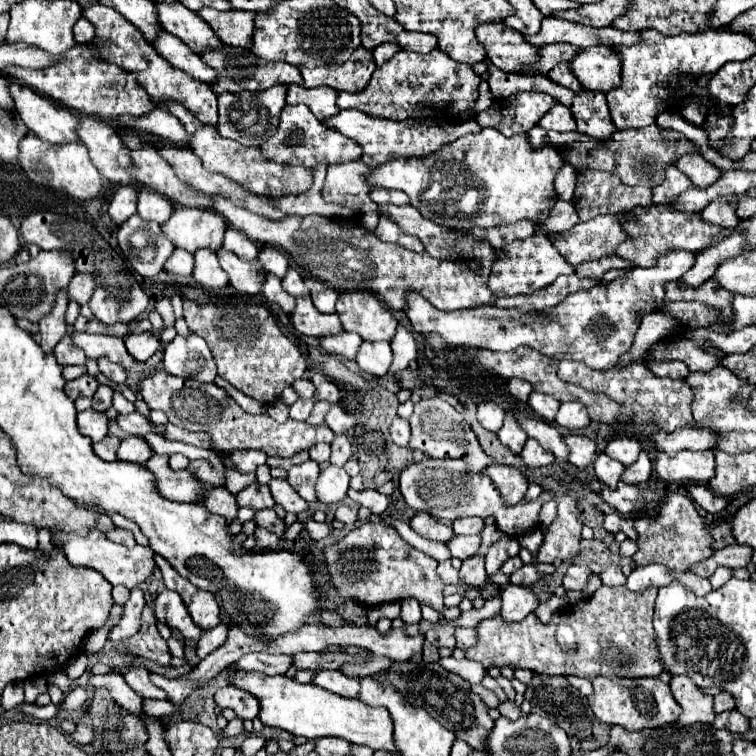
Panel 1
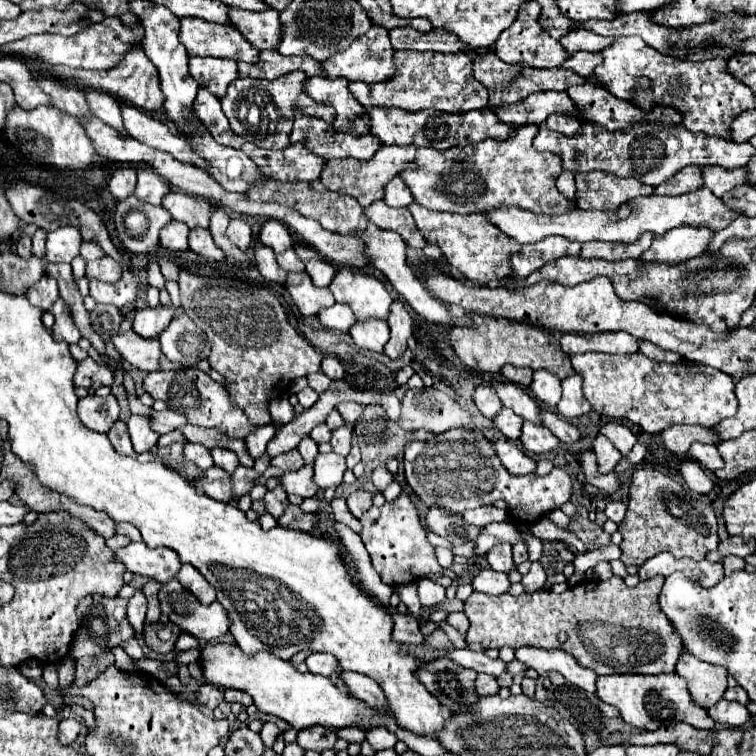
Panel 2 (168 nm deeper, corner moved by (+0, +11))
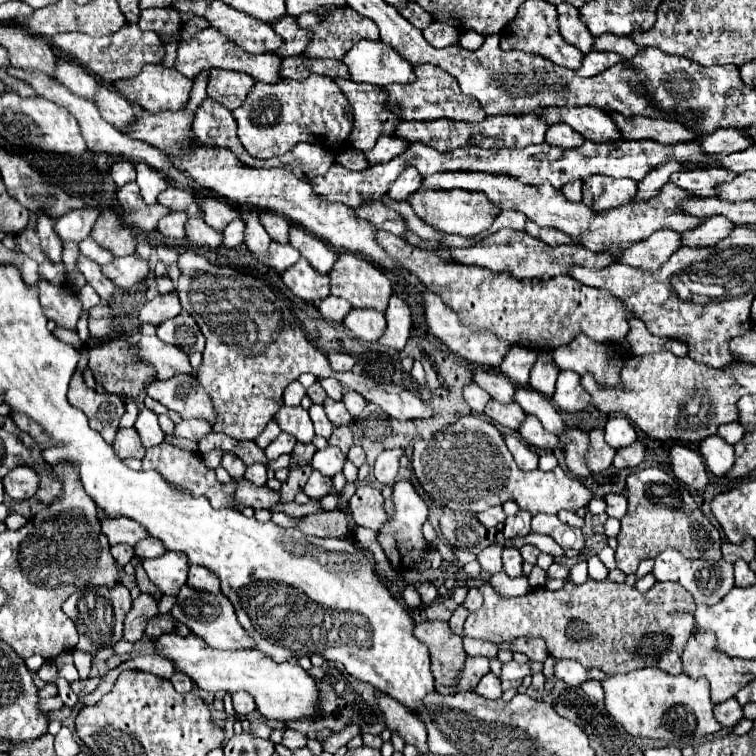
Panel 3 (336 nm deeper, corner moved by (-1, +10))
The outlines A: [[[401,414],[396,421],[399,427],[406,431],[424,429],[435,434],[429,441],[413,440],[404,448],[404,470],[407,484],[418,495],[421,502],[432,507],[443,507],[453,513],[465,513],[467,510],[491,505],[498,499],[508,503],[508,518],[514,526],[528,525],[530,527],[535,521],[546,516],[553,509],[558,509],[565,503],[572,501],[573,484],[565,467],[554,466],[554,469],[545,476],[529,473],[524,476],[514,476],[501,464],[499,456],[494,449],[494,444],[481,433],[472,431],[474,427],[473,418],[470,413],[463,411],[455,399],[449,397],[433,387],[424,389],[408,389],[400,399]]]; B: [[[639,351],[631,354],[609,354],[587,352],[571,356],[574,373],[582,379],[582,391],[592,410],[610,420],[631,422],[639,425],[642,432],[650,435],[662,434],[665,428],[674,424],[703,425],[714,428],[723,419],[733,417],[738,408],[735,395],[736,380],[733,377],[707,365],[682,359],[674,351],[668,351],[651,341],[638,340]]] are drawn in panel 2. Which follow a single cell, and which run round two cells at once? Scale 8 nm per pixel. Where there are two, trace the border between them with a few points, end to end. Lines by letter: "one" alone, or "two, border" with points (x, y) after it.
A: two, border (471, 430), (466, 427), (451, 427), (435, 434)
B: two, border (639, 352), (642, 352), (651, 359), (667, 362), (676, 362), (681, 357)

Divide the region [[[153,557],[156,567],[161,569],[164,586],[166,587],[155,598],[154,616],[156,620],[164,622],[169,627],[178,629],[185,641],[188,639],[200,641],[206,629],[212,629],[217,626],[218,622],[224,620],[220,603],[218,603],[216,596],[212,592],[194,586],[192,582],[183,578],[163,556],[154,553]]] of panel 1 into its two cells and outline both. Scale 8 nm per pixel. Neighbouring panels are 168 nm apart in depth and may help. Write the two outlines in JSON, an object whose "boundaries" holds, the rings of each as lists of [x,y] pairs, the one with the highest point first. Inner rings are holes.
{"boundaries":[[[[154,553],[153,557],[156,567],[161,569],[164,586],[168,590],[178,592],[195,625],[204,630],[212,629],[224,620],[220,603],[212,592],[194,586],[183,578],[160,554]]],[[[162,590],[155,598],[154,605],[154,616],[157,621],[178,629],[185,641],[200,641],[205,630],[195,625],[178,592]]]]}

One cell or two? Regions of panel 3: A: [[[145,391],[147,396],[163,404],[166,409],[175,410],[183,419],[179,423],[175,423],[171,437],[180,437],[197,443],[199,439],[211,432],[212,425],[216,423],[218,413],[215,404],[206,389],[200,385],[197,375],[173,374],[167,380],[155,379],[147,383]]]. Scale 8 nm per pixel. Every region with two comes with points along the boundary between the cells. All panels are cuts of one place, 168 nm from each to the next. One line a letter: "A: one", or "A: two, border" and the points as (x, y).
A: two, border (183, 419), (189, 417), (202, 418), (211, 425)

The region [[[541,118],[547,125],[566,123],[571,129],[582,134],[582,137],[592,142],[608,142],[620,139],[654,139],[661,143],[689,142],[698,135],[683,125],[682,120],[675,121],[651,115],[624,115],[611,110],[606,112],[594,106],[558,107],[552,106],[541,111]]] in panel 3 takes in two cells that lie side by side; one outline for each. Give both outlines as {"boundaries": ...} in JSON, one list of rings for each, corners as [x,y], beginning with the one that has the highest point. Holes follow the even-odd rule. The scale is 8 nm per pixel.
{"boundaries":[[[[594,106],[558,107],[541,111],[541,118],[547,125],[566,123],[571,129],[592,142],[608,142],[623,139],[610,115]]],[[[611,110],[607,113],[610,115],[610,119],[614,121],[614,125],[618,127],[618,131],[621,133],[623,139],[654,139],[656,142],[661,143],[677,143],[689,142],[691,139],[698,138],[696,133],[686,129],[682,120],[675,121],[651,115],[624,115],[618,113],[617,110]]]]}

